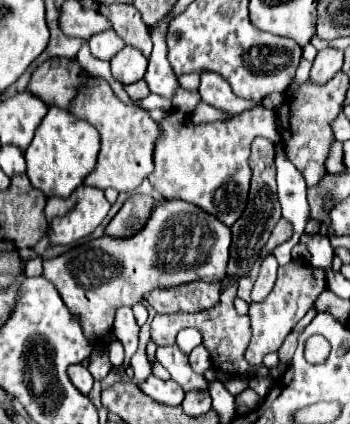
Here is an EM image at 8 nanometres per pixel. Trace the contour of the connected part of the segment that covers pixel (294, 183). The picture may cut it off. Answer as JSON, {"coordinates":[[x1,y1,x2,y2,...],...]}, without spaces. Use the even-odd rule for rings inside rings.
{"coordinates":[[279,144,279,156,275,158,277,166,277,188,279,188,279,202,283,208,283,218,293,224,293,236,285,244,273,250,277,262,291,260,291,248,301,240,305,224,309,220,309,204,307,204,307,186,301,172,287,162,285,150]]}

